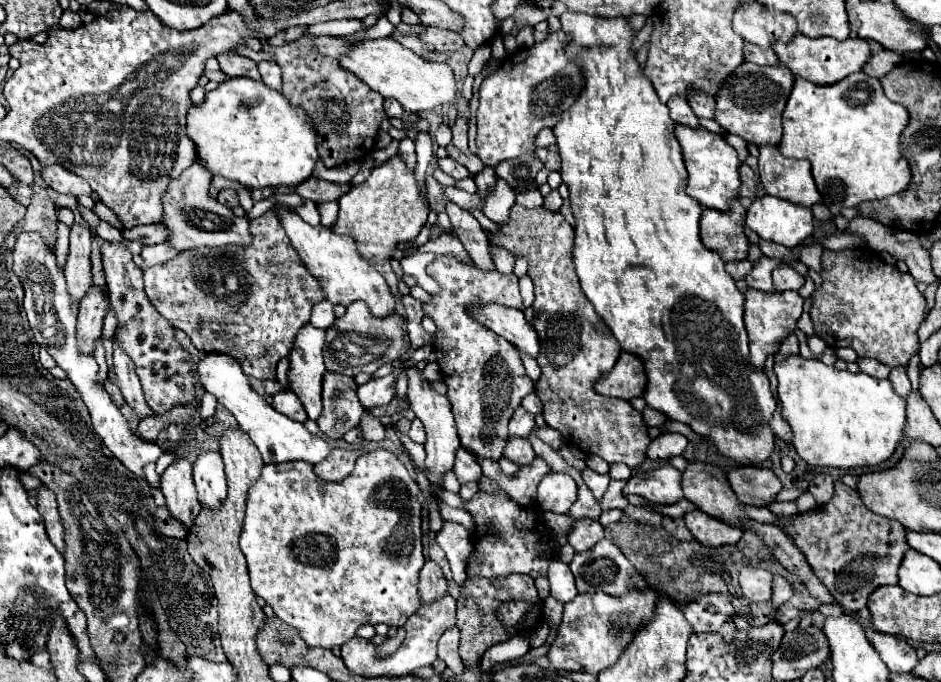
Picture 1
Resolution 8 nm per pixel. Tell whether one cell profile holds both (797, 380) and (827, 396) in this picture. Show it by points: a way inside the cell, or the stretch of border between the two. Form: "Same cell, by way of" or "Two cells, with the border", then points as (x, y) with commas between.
Same cell, by way of (811, 396)

